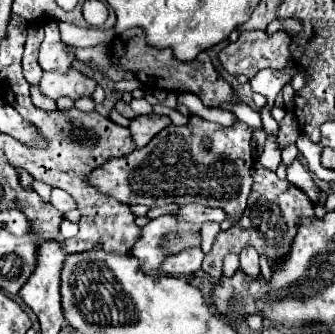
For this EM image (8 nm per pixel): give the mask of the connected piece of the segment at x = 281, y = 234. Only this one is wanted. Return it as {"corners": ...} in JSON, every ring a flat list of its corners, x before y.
{"corners":[[260,165,252,167,252,191,248,195,248,205,244,209,242,219,232,225,226,231,220,231,216,235,216,241,210,249,210,253,204,257,204,273,208,273,212,279,218,279,222,275,222,259,224,255,228,255,230,251,240,253,240,249,248,243,252,243,258,253,266,253,270,263,284,257,288,253,288,247,296,235,296,223,302,215,312,217,314,215,314,207,312,201,308,199,308,195,298,189,296,185,292,185,286,179,280,179,274,171,264,169]]}

